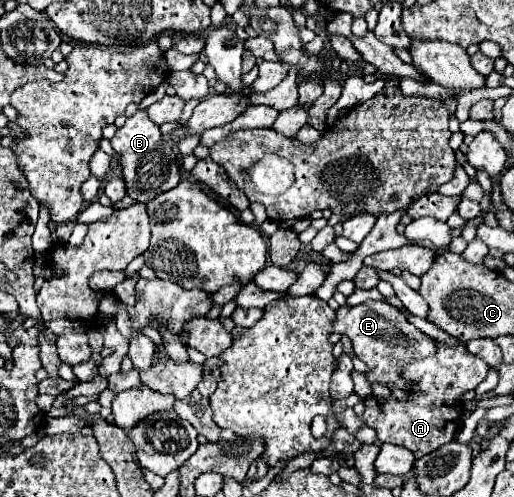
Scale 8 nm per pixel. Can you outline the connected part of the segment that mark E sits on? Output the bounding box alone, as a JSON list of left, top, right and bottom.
[334,300,436,390]

